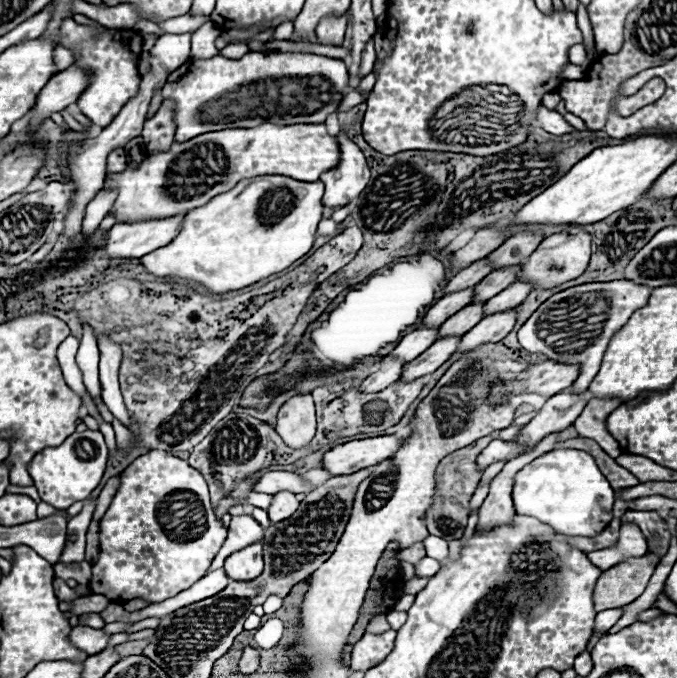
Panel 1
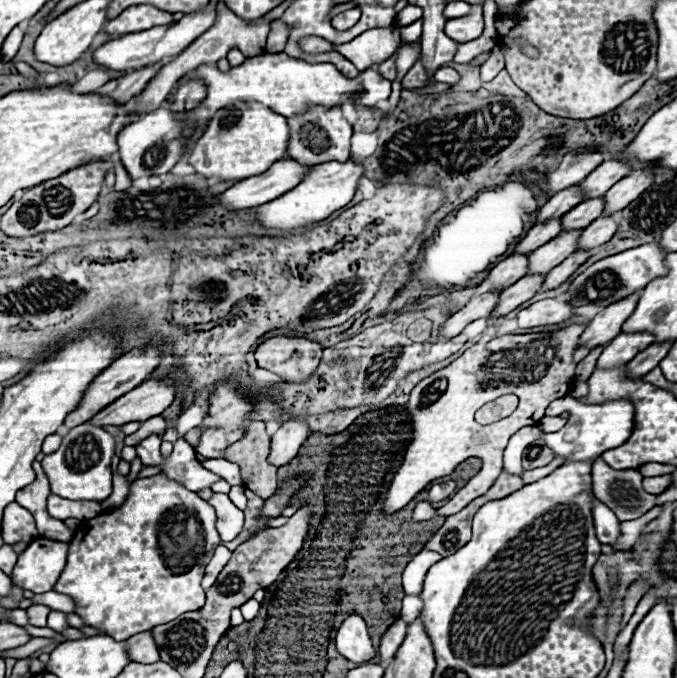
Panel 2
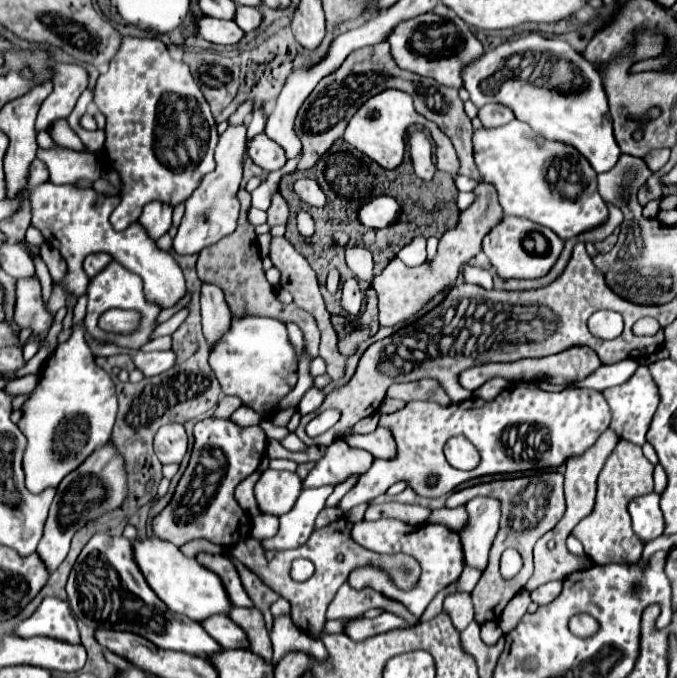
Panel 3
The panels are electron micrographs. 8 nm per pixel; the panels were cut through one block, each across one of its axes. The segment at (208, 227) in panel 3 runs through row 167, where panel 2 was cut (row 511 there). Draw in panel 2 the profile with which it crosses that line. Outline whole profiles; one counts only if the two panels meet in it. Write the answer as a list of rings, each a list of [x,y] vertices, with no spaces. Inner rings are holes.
[[[214,494],[208,502],[216,508],[216,516],[218,516],[216,530],[222,538],[222,542],[234,540],[244,526],[244,512],[238,510],[226,494]]]

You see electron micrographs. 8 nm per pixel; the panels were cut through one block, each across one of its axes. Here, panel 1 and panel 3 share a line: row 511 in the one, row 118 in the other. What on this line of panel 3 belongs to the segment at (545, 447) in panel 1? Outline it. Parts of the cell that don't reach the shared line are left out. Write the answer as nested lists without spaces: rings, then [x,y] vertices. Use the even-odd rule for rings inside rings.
[[[486,104],[486,106],[480,108],[478,118],[482,120],[482,124],[484,124],[486,128],[498,128],[498,126],[504,126],[504,124],[512,122],[512,120],[514,120],[514,114],[512,114],[510,108],[506,108],[506,106]]]

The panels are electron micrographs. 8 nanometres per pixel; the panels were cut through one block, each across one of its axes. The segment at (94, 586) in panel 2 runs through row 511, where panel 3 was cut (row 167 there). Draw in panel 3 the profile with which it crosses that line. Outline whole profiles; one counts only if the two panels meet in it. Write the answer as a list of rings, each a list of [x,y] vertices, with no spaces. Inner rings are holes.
[[[124,36],[122,48],[108,66],[108,72],[98,76],[94,88],[94,104],[106,116],[106,158],[110,166],[120,172],[122,178],[122,202],[116,206],[110,222],[116,230],[128,228],[128,224],[140,218],[142,206],[152,200],[168,202],[176,206],[184,202],[200,184],[202,176],[214,170],[212,154],[202,154],[198,162],[190,160],[186,166],[168,168],[154,152],[156,126],[158,126],[158,102],[166,92],[196,92],[196,82],[184,62],[172,60],[168,48],[154,38],[130,38]]]

